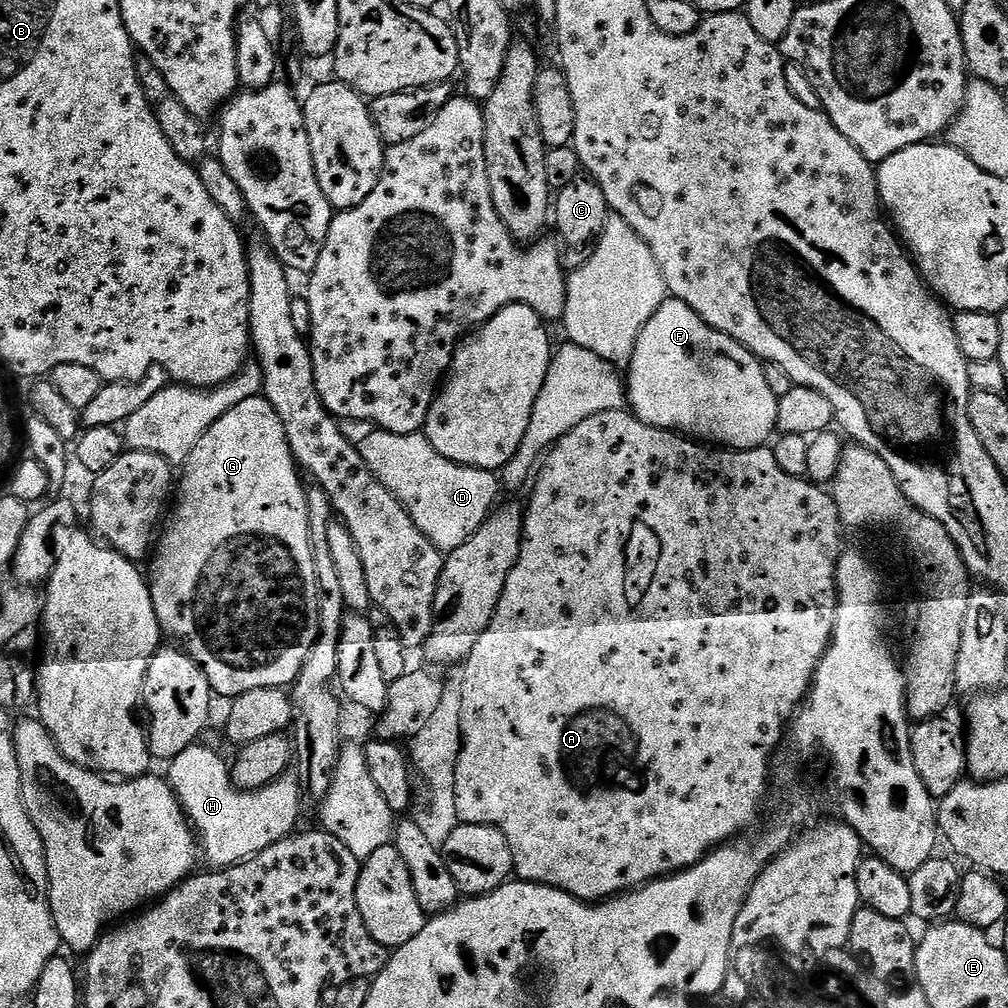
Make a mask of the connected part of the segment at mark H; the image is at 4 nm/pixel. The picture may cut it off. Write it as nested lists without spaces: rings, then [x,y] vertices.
[[[204,742],[186,746],[182,754],[167,761],[166,779],[180,802],[197,837],[198,848],[213,869],[233,868],[243,860],[257,856],[266,846],[282,842],[297,831],[300,808],[304,806],[300,771],[291,767],[265,788],[246,792],[232,781],[231,771],[220,764],[208,764],[208,748]]]

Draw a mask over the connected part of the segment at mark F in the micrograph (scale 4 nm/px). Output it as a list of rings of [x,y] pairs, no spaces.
[[[668,298],[638,334],[634,354],[626,365],[626,400],[641,422],[655,428],[667,428],[724,450],[759,448],[767,445],[773,439],[772,432],[777,431],[780,405],[770,390],[764,367],[759,356],[711,328],[686,302]]]

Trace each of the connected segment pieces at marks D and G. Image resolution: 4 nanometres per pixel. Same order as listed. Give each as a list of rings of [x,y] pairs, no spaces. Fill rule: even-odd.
[[[372,430],[358,447],[362,458],[368,463],[368,469],[394,494],[397,502],[410,514],[410,518],[426,534],[426,538],[441,554],[458,550],[476,531],[484,525],[497,507],[496,495],[502,492],[502,480],[496,472],[487,472],[481,468],[471,468],[458,462],[450,462],[450,458],[442,458],[434,446],[430,446],[428,437],[420,432],[411,432],[403,436],[383,430]]]
[[[263,395],[246,398],[246,402],[238,402],[234,410],[226,410],[226,414],[222,414],[222,418],[218,418],[218,422],[214,422],[214,426],[210,426],[210,430],[206,430],[202,438],[198,438],[198,446],[190,450],[190,458],[182,466],[182,472],[184,472],[184,477],[181,480],[179,477],[178,480],[178,495],[175,497],[174,507],[167,521],[168,529],[166,529],[166,524],[158,536],[152,576],[150,572],[154,614],[158,618],[161,629],[167,635],[169,632],[170,635],[177,636],[181,640],[179,643],[183,651],[193,656],[198,666],[202,666],[212,691],[217,697],[235,698],[250,690],[262,690],[263,688],[287,689],[300,677],[300,671],[306,662],[306,654],[310,654],[320,633],[320,591],[318,590],[318,574],[314,566],[314,550],[310,542],[310,522],[306,506],[308,493],[306,484],[300,481],[302,472],[292,456],[290,442],[282,426],[282,418],[278,418],[274,406],[270,406],[270,402],[264,399]]]

